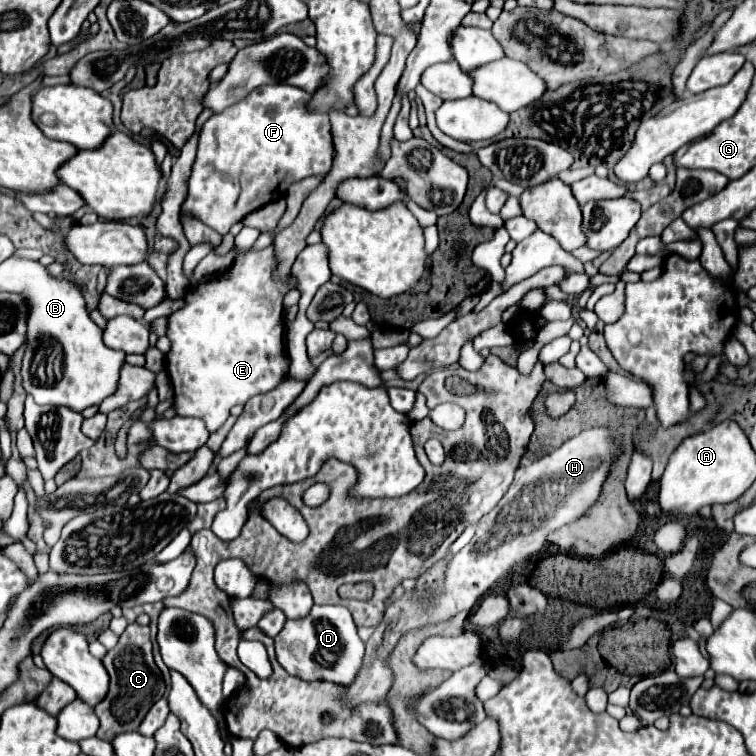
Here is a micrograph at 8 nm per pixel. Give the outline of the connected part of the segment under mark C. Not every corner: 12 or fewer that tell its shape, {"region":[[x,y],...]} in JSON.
{"region":[[129,624],[103,658],[111,688],[97,738],[135,732],[163,698],[149,628]]}

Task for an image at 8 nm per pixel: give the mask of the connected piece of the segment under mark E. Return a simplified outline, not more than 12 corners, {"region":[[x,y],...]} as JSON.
{"region":[[273,246],[167,318],[173,410],[215,432],[289,372]]}

